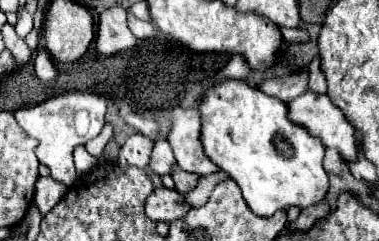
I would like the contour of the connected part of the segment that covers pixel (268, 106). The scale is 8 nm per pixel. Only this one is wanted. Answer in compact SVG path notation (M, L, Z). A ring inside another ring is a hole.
M220 80L212 82L200 96L198 112L202 116L202 148L222 172L226 172L242 190L242 196L250 210L258 216L272 216L288 206L312 206L320 202L328 192L328 174L322 166L324 144L314 138L306 128L294 124L288 118L288 108L282 100L266 96L260 88L246 84L244 80Z

